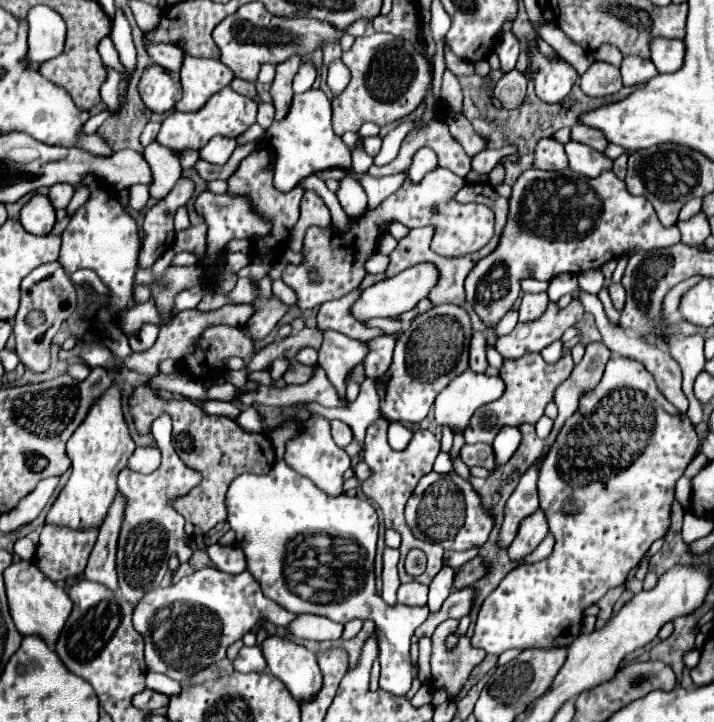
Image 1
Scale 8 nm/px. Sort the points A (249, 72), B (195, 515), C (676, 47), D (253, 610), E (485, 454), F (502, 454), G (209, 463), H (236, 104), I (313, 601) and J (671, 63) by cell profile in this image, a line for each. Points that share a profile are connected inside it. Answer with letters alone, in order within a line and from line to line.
A
B G
C J
D
E
F
H
I

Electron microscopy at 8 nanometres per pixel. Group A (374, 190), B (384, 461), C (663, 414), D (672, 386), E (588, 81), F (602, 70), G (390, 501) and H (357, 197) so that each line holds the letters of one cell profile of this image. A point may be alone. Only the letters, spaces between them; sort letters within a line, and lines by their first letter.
A
B G
C
D
E F
H

